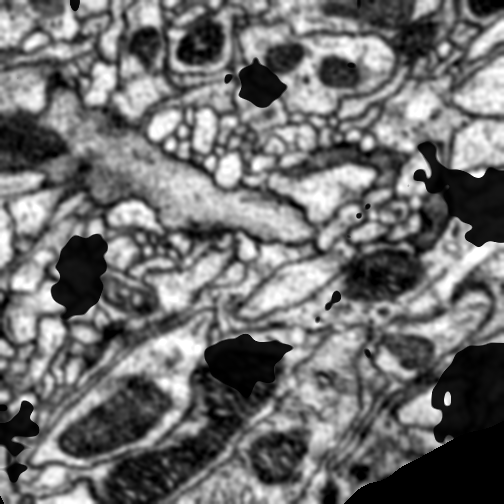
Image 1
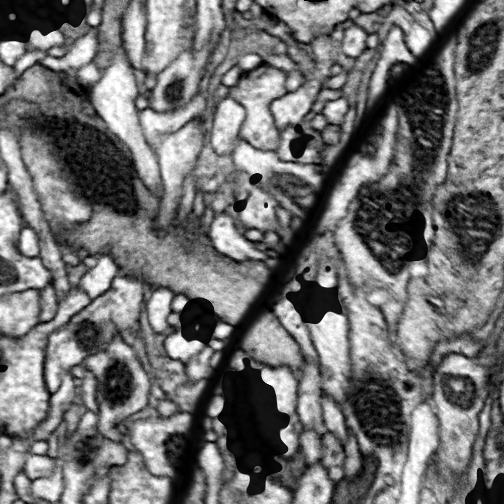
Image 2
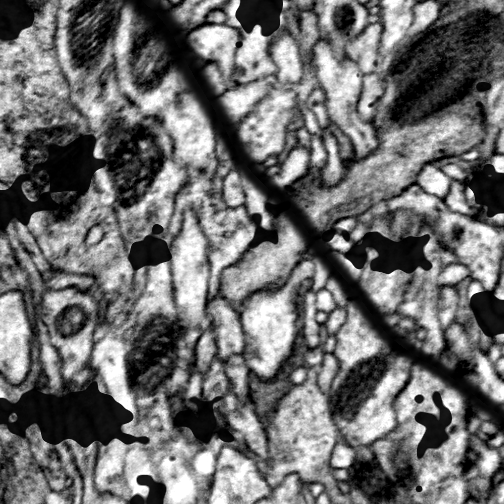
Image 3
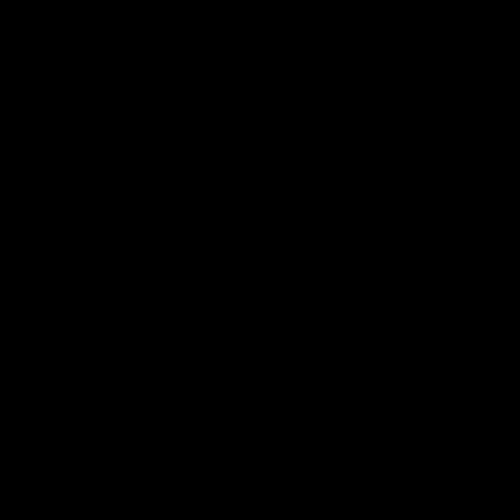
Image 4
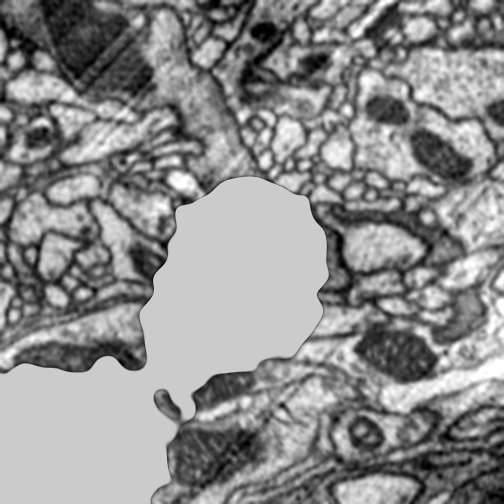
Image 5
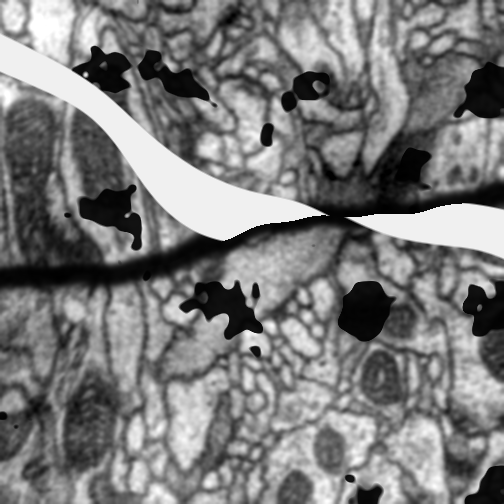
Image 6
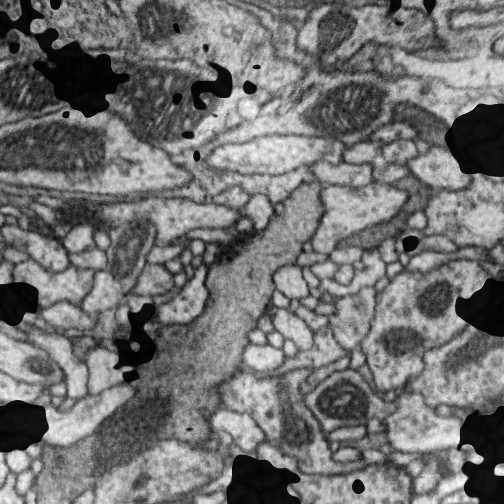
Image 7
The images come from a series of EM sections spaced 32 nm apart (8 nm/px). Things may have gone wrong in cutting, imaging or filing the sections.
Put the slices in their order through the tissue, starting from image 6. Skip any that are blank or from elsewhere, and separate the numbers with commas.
6, 7, 1, 2, 5, 3

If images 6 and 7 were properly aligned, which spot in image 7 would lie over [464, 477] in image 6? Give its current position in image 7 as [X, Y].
[452, 467]

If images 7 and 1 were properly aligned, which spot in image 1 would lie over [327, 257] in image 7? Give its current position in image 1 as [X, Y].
[272, 170]

